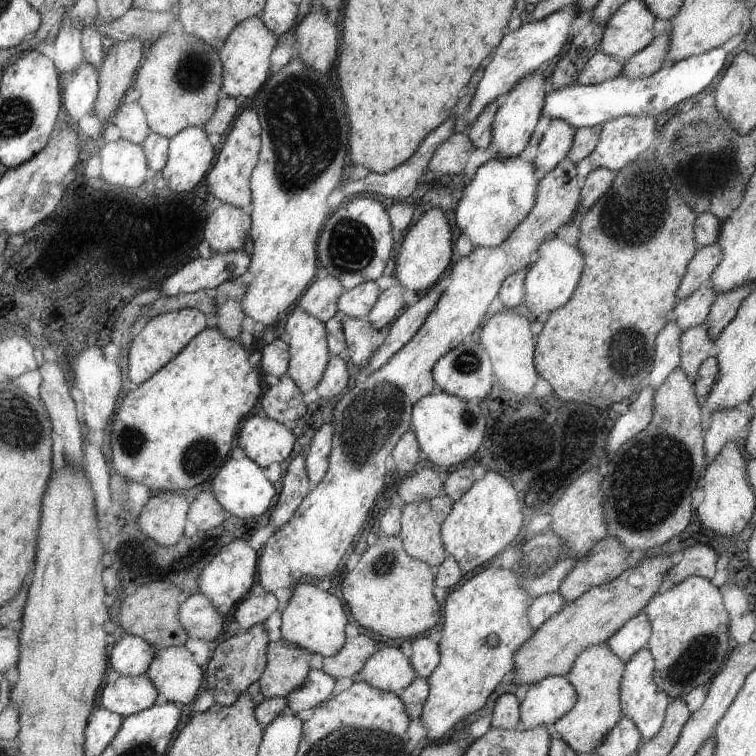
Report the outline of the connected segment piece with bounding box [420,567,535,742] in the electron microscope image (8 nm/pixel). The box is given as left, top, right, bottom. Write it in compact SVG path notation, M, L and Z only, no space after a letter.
M485 567L475 575L469 575L458 590L449 593L443 608L444 626L441 626L437 635L441 648L441 661L436 670L427 677L429 695L420 718L433 742L440 740L458 722L478 712L488 702L488 696L496 688L496 682L500 684L502 678L513 671L516 652L535 634L535 628L529 619L529 609L535 598L523 587L514 567L511 569Z

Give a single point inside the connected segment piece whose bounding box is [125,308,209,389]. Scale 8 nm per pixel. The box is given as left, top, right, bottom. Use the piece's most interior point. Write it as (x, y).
(164, 337)

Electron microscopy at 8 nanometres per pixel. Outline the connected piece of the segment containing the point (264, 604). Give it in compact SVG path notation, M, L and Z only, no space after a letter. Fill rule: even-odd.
M267 592L265 596L258 597L249 595L244 602L240 602L240 606L236 607L231 619L248 630L254 625L263 623L276 608L278 608L278 600L274 593Z

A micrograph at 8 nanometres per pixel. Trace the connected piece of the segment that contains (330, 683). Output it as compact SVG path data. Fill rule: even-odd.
M322 668L311 670L308 682L294 693L288 694L289 711L300 713L310 709L315 709L323 702L330 701L334 692L334 678L326 674Z

